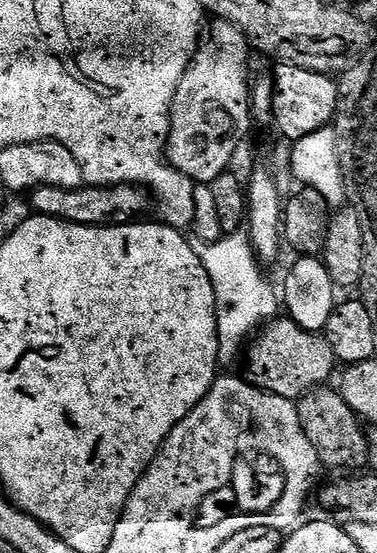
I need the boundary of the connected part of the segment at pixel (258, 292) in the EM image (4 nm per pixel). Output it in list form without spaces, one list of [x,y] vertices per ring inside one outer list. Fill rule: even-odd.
[[[222,237],[216,243],[215,249],[217,254],[202,253],[201,262],[213,278],[217,305],[217,339],[219,339],[217,361],[225,367],[232,364],[233,357],[237,353],[237,357],[242,353],[243,343],[254,331],[278,317],[279,294],[277,290],[273,291],[272,284],[261,275],[262,263],[254,254],[252,245],[244,237]]]

